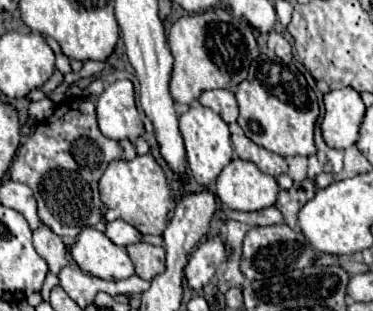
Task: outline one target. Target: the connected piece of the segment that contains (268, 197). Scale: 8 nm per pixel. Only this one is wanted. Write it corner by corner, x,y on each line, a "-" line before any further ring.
234,156
216,180
216,196
230,210
254,212
276,202
278,184
252,162

